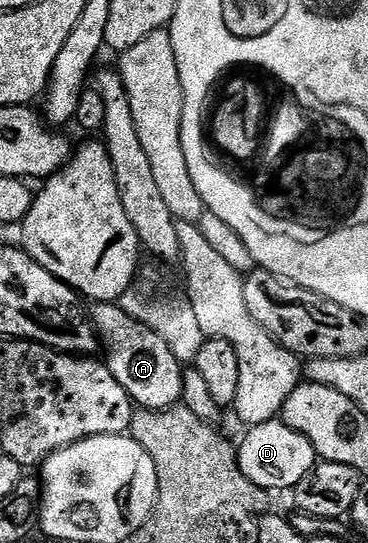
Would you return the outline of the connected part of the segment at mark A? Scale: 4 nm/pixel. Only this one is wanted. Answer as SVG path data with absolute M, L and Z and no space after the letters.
M101 302L92 305L89 317L95 323L102 349L107 350L105 365L113 372L113 380L125 388L136 407L144 410L172 409L183 397L184 367L173 356L169 344L157 336L145 324L129 317L122 305L114 302Z

